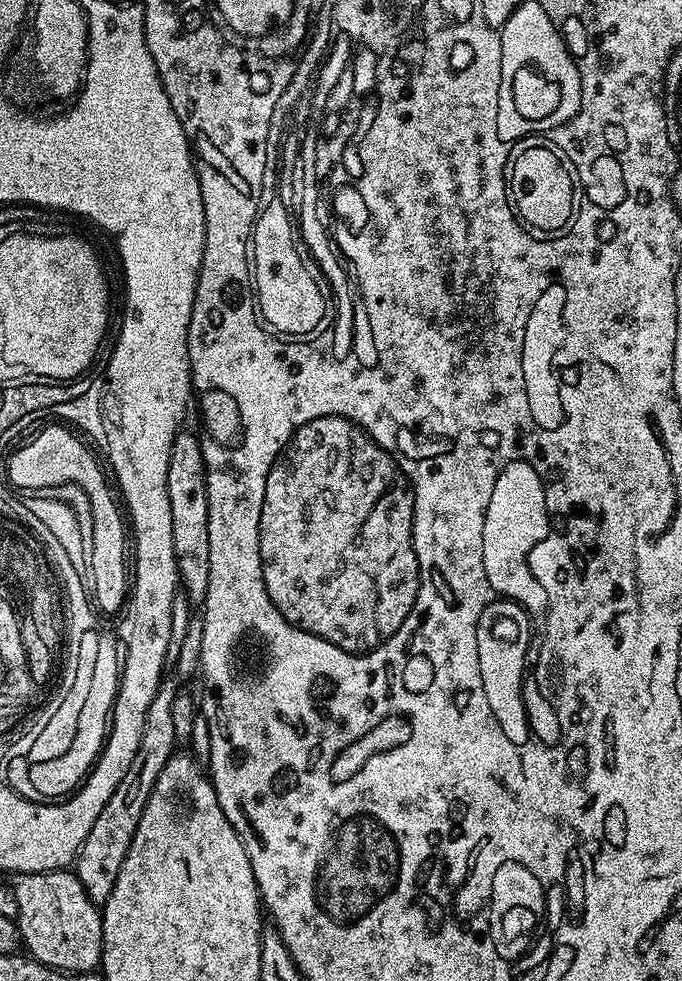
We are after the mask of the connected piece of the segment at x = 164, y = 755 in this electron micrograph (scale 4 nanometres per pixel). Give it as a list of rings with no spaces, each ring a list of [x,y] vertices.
[[[168,674],[161,679],[158,690],[146,710],[142,738],[134,754],[134,762],[130,762],[130,770],[122,774],[122,782],[118,782],[118,790],[110,794],[110,802],[102,806],[102,814],[98,814],[94,826],[90,826],[90,834],[81,846],[80,853],[76,855],[74,861],[76,877],[82,882],[88,897],[98,906],[103,905],[104,901],[110,898],[114,890],[114,882],[118,882],[118,870],[122,870],[122,862],[130,850],[134,830],[138,830],[142,810],[146,810],[146,802],[154,790],[154,782],[158,782],[158,774],[162,766],[166,766],[166,762],[177,751],[171,707],[181,688],[181,683],[175,675]]]

